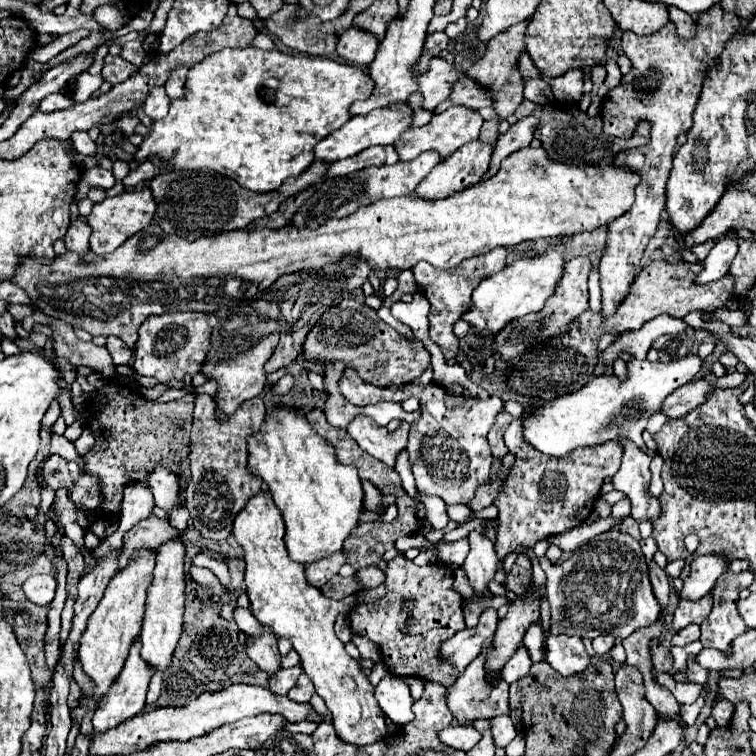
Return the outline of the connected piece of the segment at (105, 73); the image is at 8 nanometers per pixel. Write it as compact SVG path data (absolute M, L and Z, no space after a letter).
M107 55L103 59L103 71L101 71L101 77L105 81L109 81L111 85L117 85L125 79L129 79L129 75L135 73L135 67L127 61L123 61L121 57L113 57L113 55Z

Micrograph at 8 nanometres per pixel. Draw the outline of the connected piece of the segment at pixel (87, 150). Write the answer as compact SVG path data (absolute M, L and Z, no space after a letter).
M83 131L71 135L69 141L71 141L73 147L77 149L77 153L81 153L81 155L93 155L93 153L97 151L97 145L95 145L95 143L91 141L91 137L89 137L87 133L83 133Z

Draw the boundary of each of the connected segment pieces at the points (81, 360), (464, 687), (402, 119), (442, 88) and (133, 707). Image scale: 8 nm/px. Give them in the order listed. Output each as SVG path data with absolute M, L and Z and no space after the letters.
M53 319L53 350L57 357L65 357L67 361L71 361L73 367L79 365L87 365L93 371L105 375L105 379L109 379L115 373L111 355L105 347L97 347L91 341L81 341L75 337L73 327Z
M483 647L483 651L477 655L477 659L473 659L467 665L467 669L463 671L463 675L459 675L459 679L447 689L447 707L459 725L465 725L465 723L477 721L477 719L489 719L489 717L511 713L511 709L509 709L509 685L501 677L497 677L493 683L487 683L487 671L485 671L487 649L489 647Z
M395 103L385 109L375 109L369 115L351 117L339 131L333 131L331 135L327 135L327 139L321 139L321 143L315 147L315 161L335 163L339 159L357 155L359 151L373 145L393 145L399 139L399 135L411 127L411 117L413 117L413 111L407 103Z
M431 59L425 73L419 73L419 87L417 91L423 95L421 109L433 111L441 101L445 101L451 93L451 87L463 79L463 73L459 73L449 61L445 59Z
M137 637L135 643L131 645L129 657L123 665L123 673L119 673L119 679L115 679L115 683L111 683L111 691L107 691L107 695L103 695L99 699L99 709L93 715L93 729L95 729L93 733L105 733L105 731L121 725L123 721L131 719L145 707L145 693L147 693L147 685L149 685L153 671L151 671L151 667L147 667L147 663L139 655L139 651L141 651L141 647L139 647L139 637Z

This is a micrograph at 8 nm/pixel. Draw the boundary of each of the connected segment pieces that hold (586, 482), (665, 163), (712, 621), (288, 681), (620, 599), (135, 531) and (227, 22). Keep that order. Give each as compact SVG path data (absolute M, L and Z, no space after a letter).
M513 419L507 427L505 445L509 447L509 453L515 455L515 463L509 467L503 489L495 499L501 507L495 541L495 553L499 559L509 555L519 545L533 547L541 539L581 525L589 513L593 513L605 477L617 473L623 457L623 447L619 447L617 441L599 447L581 447L563 459L539 455L539 451L523 441L519 419Z
M715 5L711 11L705 11L697 17L697 33L693 39L681 39L671 21L649 37L639 37L629 31L625 31L621 37L621 49L631 61L631 71L623 75L621 83L603 97L603 133L611 137L631 137L639 121L649 121L651 141L649 145L629 147L617 157L619 165L625 165L641 175L641 183L637 185L637 199L633 207L609 225L607 247L599 263L603 315L613 315L621 299L629 293L641 255L649 239L655 235L661 211L665 209L665 185L677 147L677 135L689 131L693 123L691 115L695 111L703 79L707 77L707 69L715 67L725 43L735 37L739 29L739 17L721 11L721 5Z
M743 571L735 577L719 577L713 587L713 611L707 621L701 623L701 643L703 647L713 647L723 653L731 651L731 643L737 635L745 633L747 627L737 613L739 593L753 583L755 575Z
M291 667L291 669L279 669L275 675L269 677L267 689L271 689L275 695L287 695L287 691L297 683L297 677L301 675L303 667Z
M611 529L607 533L601 533L593 539L589 539L585 545L573 551L573 555L563 563L549 563L543 555L539 545L533 547L535 555L541 561L541 569L547 575L547 599L551 603L551 631L547 635L579 635L595 639L601 633L613 635L615 639L623 641L639 627L647 627L659 619L659 601L653 595L653 587L647 575L647 563L643 559L639 541L635 541L631 535L621 533L617 529Z
M149 515L147 519L139 521L133 529L129 529L123 535L123 555L119 559L119 567L125 567L131 553L135 553L141 547L153 547L167 543L169 539L175 539L177 531L167 523L167 519L159 519L155 515Z
M231 3L223 23L215 31L199 33L199 35L185 39L175 51L171 51L171 57L181 57L183 67L191 69L195 63L203 61L207 55L217 53L225 47L231 47L231 49L249 47L255 35L257 35L257 29L253 21L241 19L237 15L235 5Z

